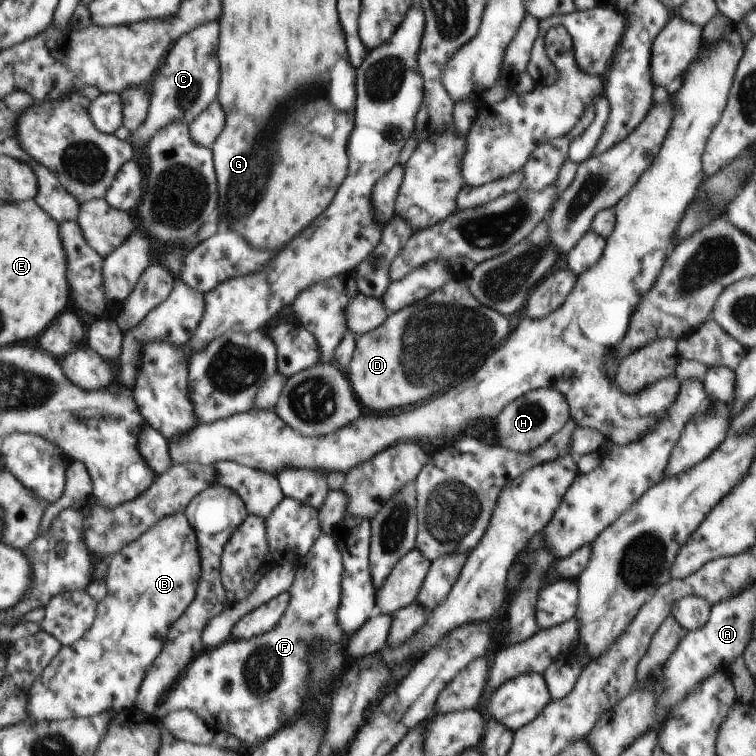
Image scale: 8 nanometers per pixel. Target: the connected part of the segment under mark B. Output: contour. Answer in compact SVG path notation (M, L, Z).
M185 513L171 514L170 516L161 518L156 524L153 524L146 530L142 536L133 540L130 544L124 545L124 548L122 548L120 552L113 554L110 558L110 562L112 563L112 570L108 570L105 578L107 594L106 597L99 602L98 616L95 617L94 624L91 626L86 636L79 638L74 645L62 645L62 650L52 658L52 662L43 670L43 674L39 680L35 681L35 686L32 689L31 698L29 699L29 711L31 712L30 717L32 720L38 720L38 722L44 722L44 720L48 720L48 722L64 721L70 718L84 718L99 715L106 713L110 709L112 709L115 714L130 710L135 704L139 690L142 688L147 669L154 664L156 658L158 658L163 650L164 640L166 640L167 634L169 633L168 626L174 625L175 622L179 620L180 616L184 614L184 610L190 608L191 602L195 600L196 588L202 570L201 558L195 529Z

